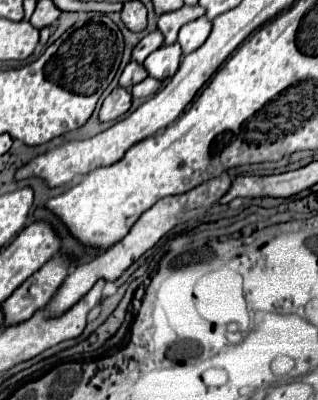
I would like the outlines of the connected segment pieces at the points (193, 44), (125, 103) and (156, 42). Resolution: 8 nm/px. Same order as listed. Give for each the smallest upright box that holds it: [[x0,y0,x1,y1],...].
[[179,17,211,55],[99,87,131,121],[133,31,163,63]]

